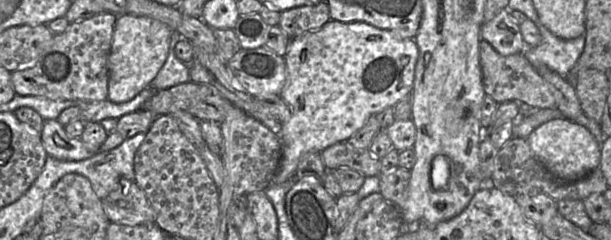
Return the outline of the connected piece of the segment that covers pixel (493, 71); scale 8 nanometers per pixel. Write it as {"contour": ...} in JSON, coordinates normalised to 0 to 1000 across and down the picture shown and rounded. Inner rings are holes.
{"contour":[[[786,167],[784,229],[792,379],[813,433],[845,421],[884,454],[910,446],[908,400],[899,350],[881,308],[856,217],[822,233],[799,175]]]}

